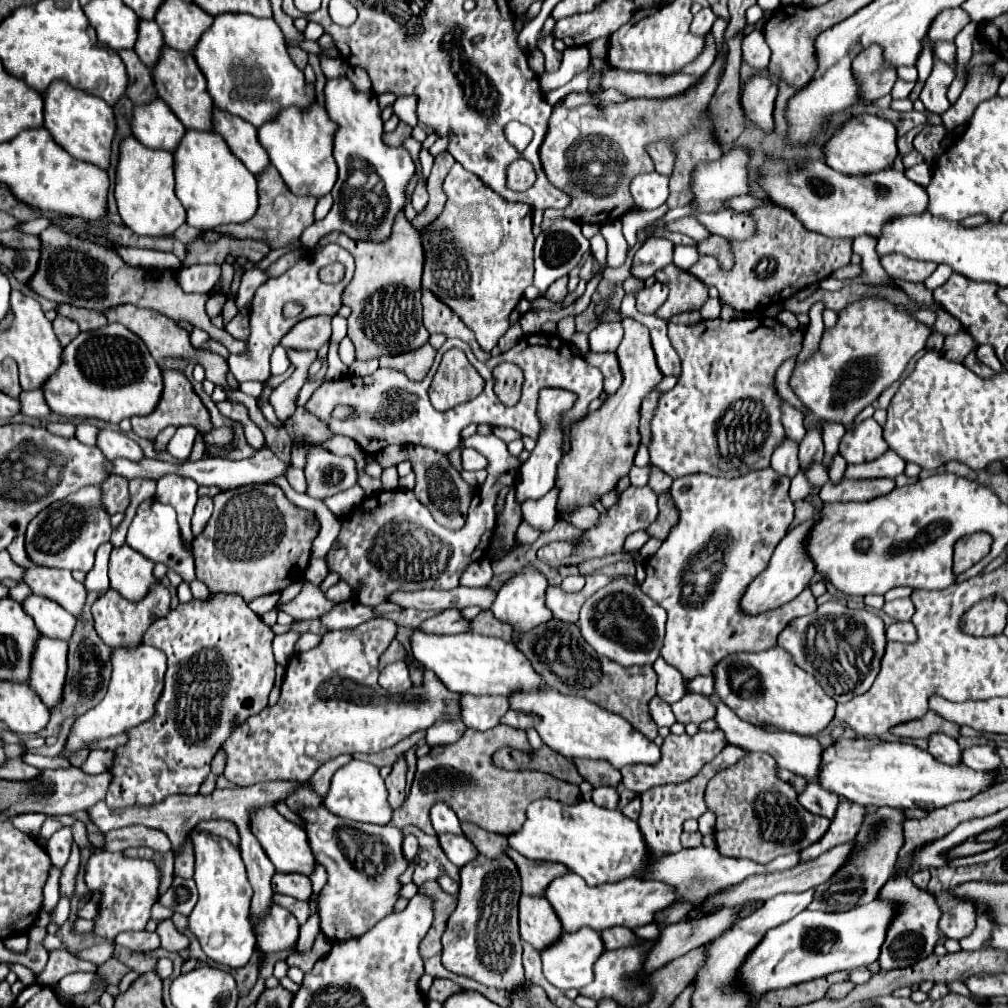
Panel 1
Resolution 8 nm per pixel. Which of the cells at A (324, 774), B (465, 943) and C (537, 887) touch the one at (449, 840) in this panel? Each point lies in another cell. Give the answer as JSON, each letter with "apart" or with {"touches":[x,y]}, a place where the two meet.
{"A":"apart","B":{"touches":[469,861]},"C":"apart"}

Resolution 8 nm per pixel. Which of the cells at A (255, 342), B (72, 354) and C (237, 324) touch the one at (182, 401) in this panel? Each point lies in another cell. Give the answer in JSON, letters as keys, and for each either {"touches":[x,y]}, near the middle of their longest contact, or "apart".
{"A":"apart","B":{"touches":[157,401]},"C":"apart"}

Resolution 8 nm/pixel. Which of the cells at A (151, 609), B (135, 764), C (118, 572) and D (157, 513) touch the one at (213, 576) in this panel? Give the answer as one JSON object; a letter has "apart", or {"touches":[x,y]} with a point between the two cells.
{"A":"apart","B":{"touches":[233,593]},"C":"apart","D":{"touches":[194,563]}}

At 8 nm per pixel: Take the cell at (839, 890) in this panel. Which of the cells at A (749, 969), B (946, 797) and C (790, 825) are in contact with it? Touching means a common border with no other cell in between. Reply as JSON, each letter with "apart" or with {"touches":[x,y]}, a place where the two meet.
{"A":{"touches":[841,911]},"B":{"touches":[885,806]},"C":"apart"}

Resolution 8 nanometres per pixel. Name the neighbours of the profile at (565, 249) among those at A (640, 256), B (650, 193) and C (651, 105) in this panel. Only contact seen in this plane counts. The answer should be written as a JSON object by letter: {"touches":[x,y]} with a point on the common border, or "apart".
{"A":"apart","B":"apart","C":{"touches":[567,218]}}

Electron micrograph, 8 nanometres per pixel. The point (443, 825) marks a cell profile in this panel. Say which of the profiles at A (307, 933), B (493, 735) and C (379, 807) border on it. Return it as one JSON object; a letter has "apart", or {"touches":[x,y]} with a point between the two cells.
{"A":"apart","B":{"touches":[448,805]},"C":"apart"}

